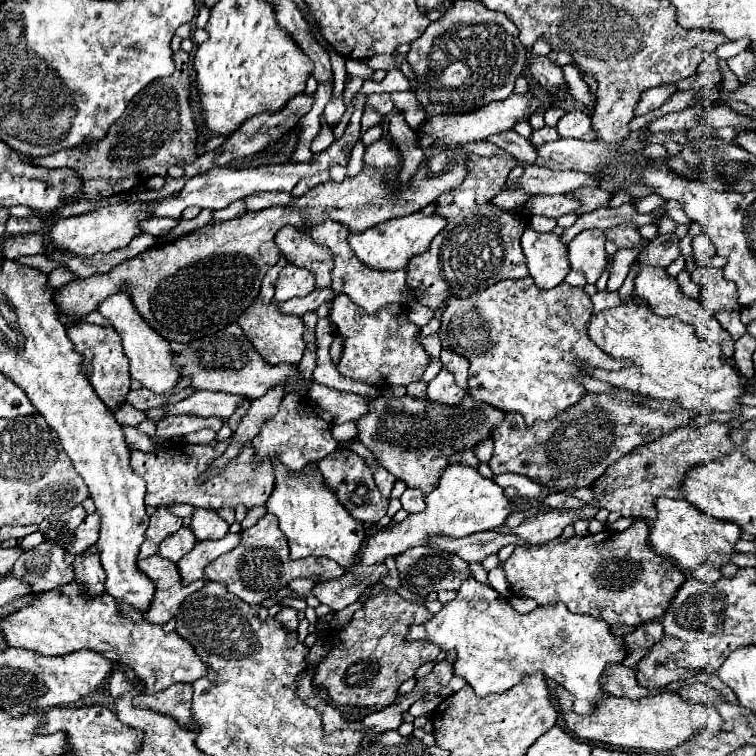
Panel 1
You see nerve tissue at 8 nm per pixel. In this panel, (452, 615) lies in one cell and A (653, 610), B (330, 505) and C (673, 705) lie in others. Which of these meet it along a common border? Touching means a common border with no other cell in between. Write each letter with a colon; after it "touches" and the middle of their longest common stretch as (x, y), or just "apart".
A: touches (576, 613)
B: apart
C: touches (573, 704)

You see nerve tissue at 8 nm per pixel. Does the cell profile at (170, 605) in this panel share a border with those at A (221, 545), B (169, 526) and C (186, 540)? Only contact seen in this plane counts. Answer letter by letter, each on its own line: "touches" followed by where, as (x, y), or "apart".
A: touches (182, 578)
B: touches (147, 557)
C: touches (167, 558)

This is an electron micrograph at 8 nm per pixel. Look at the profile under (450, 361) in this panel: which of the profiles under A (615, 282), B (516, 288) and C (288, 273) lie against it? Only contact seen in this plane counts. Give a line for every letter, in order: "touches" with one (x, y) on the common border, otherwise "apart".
A: apart
B: touches (466, 359)
C: apart

